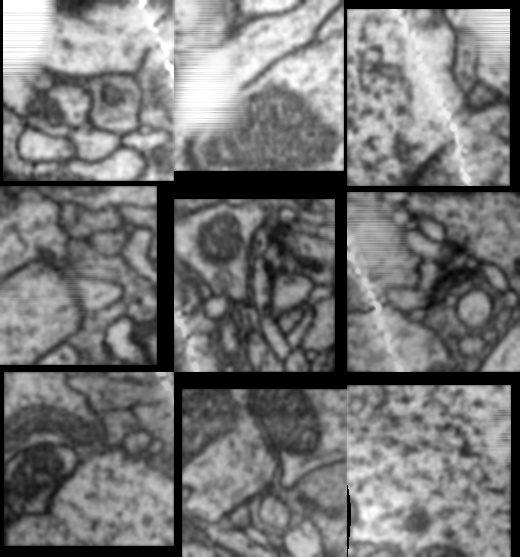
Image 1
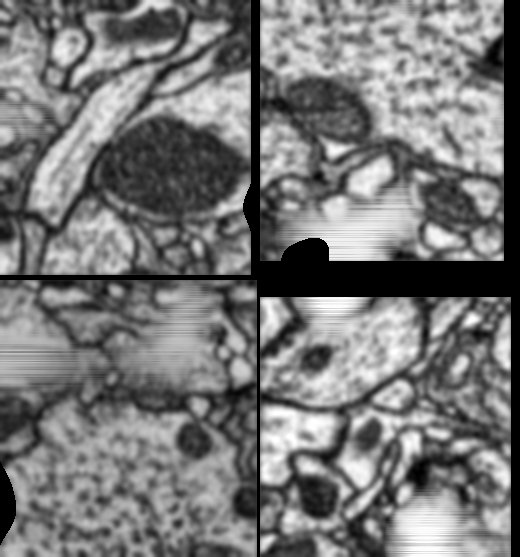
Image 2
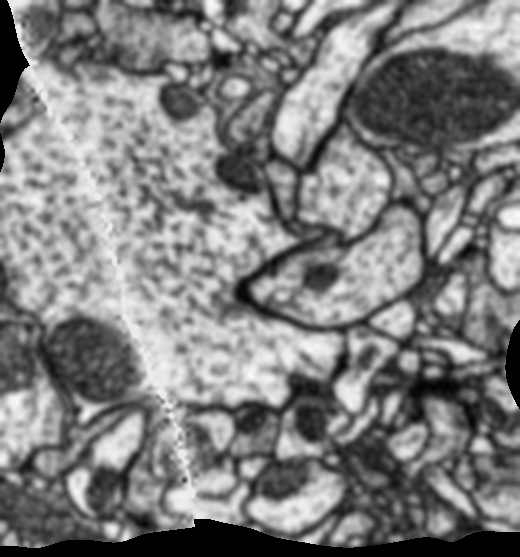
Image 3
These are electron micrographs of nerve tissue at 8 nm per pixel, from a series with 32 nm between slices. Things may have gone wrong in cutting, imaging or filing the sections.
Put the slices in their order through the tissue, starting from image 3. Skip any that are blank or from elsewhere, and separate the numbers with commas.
3, 2, 1

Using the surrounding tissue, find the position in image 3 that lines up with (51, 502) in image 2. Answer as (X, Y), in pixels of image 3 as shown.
(46, 175)

